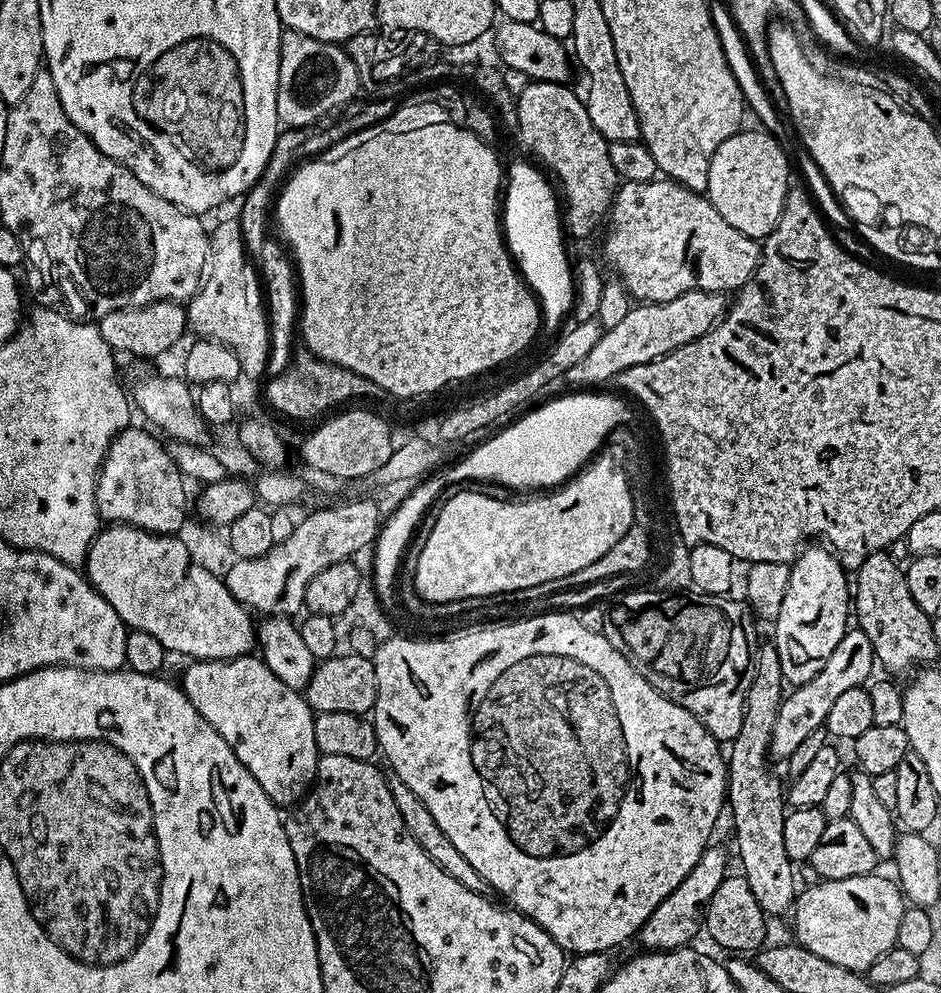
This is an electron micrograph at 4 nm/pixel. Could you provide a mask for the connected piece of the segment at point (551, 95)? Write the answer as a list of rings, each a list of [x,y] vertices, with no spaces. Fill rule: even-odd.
[[[538,80],[529,82],[520,96],[515,97],[518,136],[537,156],[535,159],[545,169],[552,168],[551,175],[560,179],[564,187],[562,200],[566,205],[562,216],[563,227],[571,239],[573,236],[576,240],[584,240],[594,235],[596,227],[599,224],[601,227],[611,213],[618,177],[610,162],[609,142],[594,128],[583,99],[579,95],[576,97],[570,89],[568,84]]]

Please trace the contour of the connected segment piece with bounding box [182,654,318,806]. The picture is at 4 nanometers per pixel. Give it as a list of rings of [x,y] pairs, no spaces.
[[[249,654],[233,660],[198,660],[189,663],[184,672],[182,687],[190,702],[226,738],[230,750],[250,770],[250,774],[262,786],[262,790],[277,806],[295,805],[304,799],[310,785],[316,778],[316,762],[318,753],[314,742],[314,722],[316,716],[308,701],[297,689],[286,686],[274,670],[270,670],[259,655]]]

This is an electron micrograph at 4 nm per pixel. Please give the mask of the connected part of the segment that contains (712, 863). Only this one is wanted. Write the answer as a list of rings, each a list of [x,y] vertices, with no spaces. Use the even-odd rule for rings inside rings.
[[[715,846],[705,848],[694,870],[690,870],[690,874],[682,878],[680,885],[657,906],[654,914],[650,914],[650,918],[638,933],[641,944],[639,947],[644,950],[671,950],[691,945],[692,939],[699,932],[701,935],[704,928],[704,915],[708,913],[708,903],[710,898],[714,898],[714,890],[718,890],[729,872],[727,854]]]

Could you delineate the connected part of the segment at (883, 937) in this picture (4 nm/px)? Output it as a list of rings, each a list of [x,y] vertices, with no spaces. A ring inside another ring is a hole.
[[[880,875],[821,880],[812,887],[805,887],[797,895],[794,911],[791,913],[792,928],[796,931],[795,943],[810,950],[810,954],[818,954],[818,958],[826,958],[826,962],[834,962],[834,966],[846,966],[846,970],[867,973],[877,958],[882,958],[886,950],[896,947],[898,922],[902,922],[902,914],[906,907],[904,893],[900,891],[899,883],[895,879],[887,880]]]

